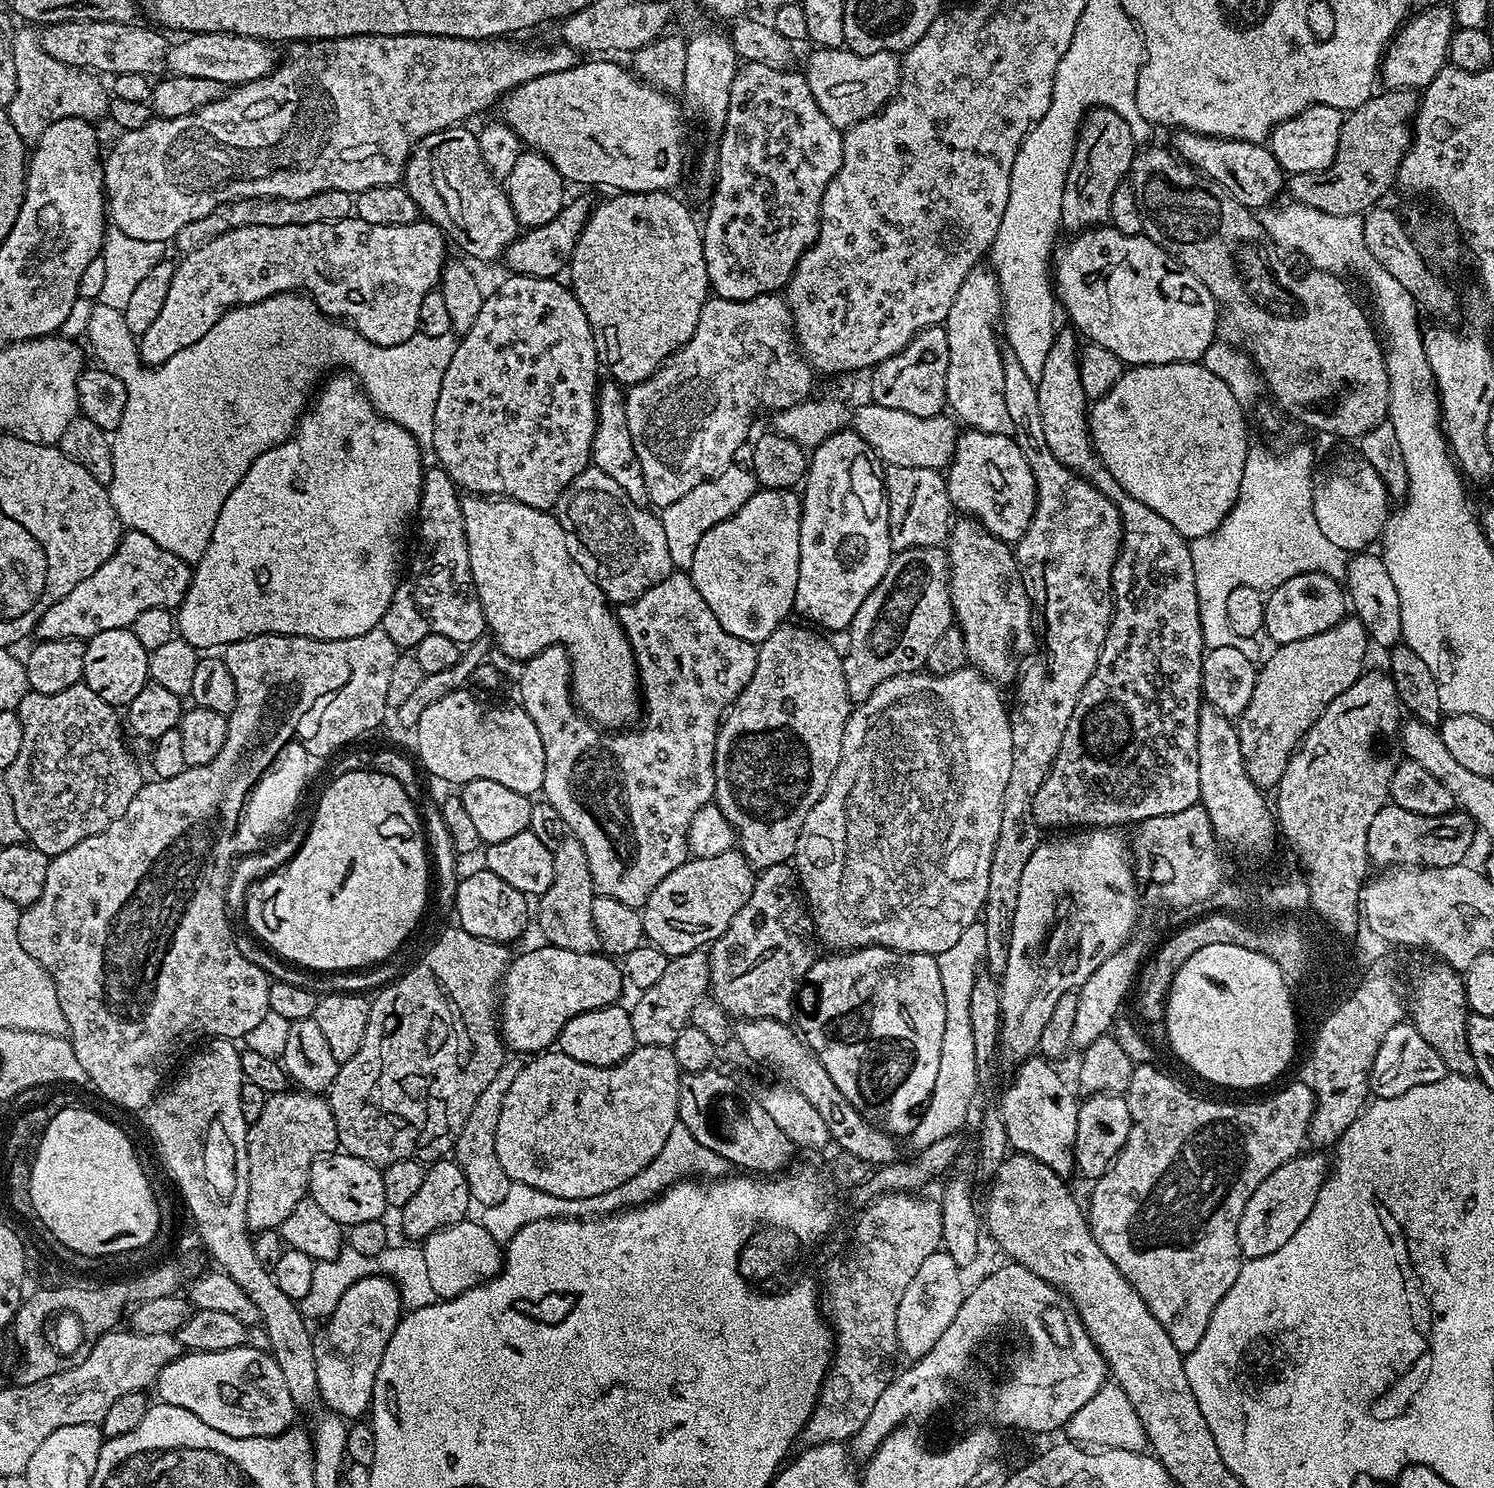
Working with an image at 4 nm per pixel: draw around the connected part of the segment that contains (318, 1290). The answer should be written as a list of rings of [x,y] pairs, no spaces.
[[[345,1246],[338,1254],[336,1260],[316,1262],[313,1266],[310,1290],[298,1302],[301,1312],[304,1313],[309,1321],[323,1321],[332,1313],[334,1306],[338,1306],[342,1294],[346,1294],[346,1290],[350,1290],[350,1286],[354,1286],[354,1282],[358,1282],[367,1276],[378,1276],[384,1273],[386,1273],[388,1279],[396,1283],[396,1288],[400,1292],[400,1299],[405,1309],[411,1310],[436,1303],[438,1297],[434,1294],[434,1286],[430,1282],[426,1269],[422,1266],[416,1266],[416,1268],[392,1268],[388,1270],[389,1258],[388,1252],[378,1254],[373,1258],[366,1254],[358,1254]]]

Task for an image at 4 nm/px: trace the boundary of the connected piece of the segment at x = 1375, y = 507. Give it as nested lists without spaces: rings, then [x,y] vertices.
[[[1361,457],[1342,460],[1313,481],[1312,505],[1315,522],[1330,542],[1346,554],[1365,551],[1381,539],[1390,515],[1390,497],[1376,470]]]

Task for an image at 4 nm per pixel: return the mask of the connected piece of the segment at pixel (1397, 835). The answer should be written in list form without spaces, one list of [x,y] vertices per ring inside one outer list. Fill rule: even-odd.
[[[1391,802],[1385,804],[1374,822],[1370,822],[1368,835],[1368,858],[1376,866],[1411,866],[1414,868],[1437,868],[1465,863],[1468,851],[1472,848],[1472,839],[1478,836],[1476,823],[1471,817],[1459,810],[1453,810],[1441,816],[1414,814],[1402,810]]]

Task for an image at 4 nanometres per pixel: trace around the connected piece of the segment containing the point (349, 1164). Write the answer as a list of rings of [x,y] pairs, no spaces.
[[[325,1154],[316,1157],[316,1161],[310,1166],[307,1195],[314,1202],[318,1202],[318,1206],[322,1206],[322,1210],[326,1210],[326,1214],[330,1214],[334,1222],[342,1226],[379,1220],[384,1208],[388,1206],[382,1187],[381,1169],[362,1158],[347,1154]]]

